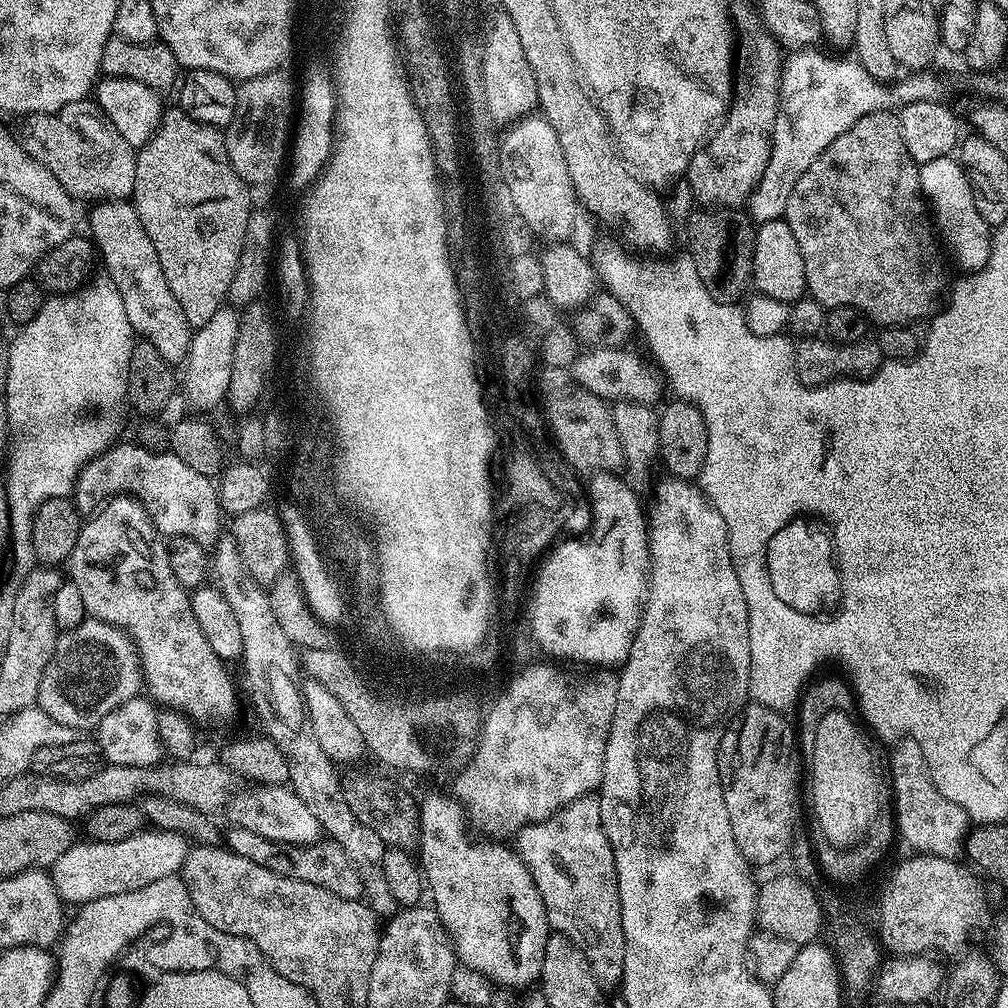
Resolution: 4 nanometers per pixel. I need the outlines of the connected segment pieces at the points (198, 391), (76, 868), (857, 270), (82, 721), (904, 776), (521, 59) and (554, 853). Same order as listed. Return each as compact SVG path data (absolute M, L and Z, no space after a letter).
M231 307L219 308L206 322L206 326L195 329L192 333L188 358L183 365L184 380L182 376L182 392L184 388L184 400L193 408L193 413L208 414L211 408L225 403L230 384L230 366L234 356L234 342L238 338L238 326L240 321L237 313Z
M145 830L122 842L92 840L87 843L73 843L72 848L66 850L66 854L62 854L62 858L58 858L58 862L54 862L50 869L52 885L56 888L61 901L68 906L89 904L91 900L110 898L110 894L126 894L130 890L142 890L142 886L150 886L150 882L158 882L158 878L177 875L190 847L189 841L184 837L159 830Z
M889 110L886 112L875 112L874 114L866 114L866 118L858 118L858 122L854 122L854 126L850 126L850 130L846 130L842 134L838 134L838 138L834 138L834 142L830 142L830 146L826 146L826 150L822 150L822 154L818 154L818 158L814 158L814 162L810 162L810 170L806 170L806 174L802 174L802 178L798 178L798 186L794 186L794 190L790 194L790 202L786 202L786 210L783 214L783 220L790 226L790 231L793 232L795 240L798 242L798 250L802 250L802 262L806 266L806 282L808 283L807 295L811 299L816 300L819 304L823 304L825 309L830 308L857 308L869 321L872 320L876 326L891 326L894 324L912 324L920 322L916 320L927 321L929 318L936 315L942 307L942 301L945 299L946 293L950 288L950 280L948 284L948 272L944 269L944 256L941 245L938 243L937 233L934 231L933 221L930 219L929 209L926 207L926 201L920 190L920 165L917 164L914 158L910 158L910 150L906 150L906 142L902 142L902 130L900 129L900 118L895 111Z
M85 618L74 630L57 635L54 654L42 682L38 682L36 704L62 726L95 730L110 710L141 692L140 656L128 633L101 620Z
M905 738L895 741L893 748L896 749L888 760L888 768L892 771L892 796L896 799L894 823L899 839L904 839L917 853L957 859L965 851L970 835L966 810L950 802L950 798L942 798L938 786L934 786L926 754L922 754L922 746L918 746L918 742Z
M503 10L490 20L484 38L484 61L481 73L487 76L488 100L499 120L511 126L535 113L538 108L538 86L534 82L534 70L530 70L530 62L526 62L526 54L522 51L522 41L514 31L514 22L510 22Z
M599 795L580 796L550 818L527 824L516 833L514 848L530 870L534 886L538 886L549 929L570 938L586 954L586 962L590 962L600 988L619 989L624 979L626 942L622 934L616 863L602 822Z

